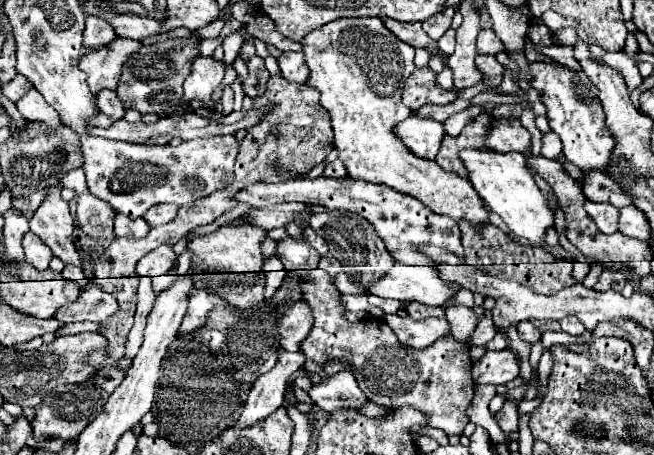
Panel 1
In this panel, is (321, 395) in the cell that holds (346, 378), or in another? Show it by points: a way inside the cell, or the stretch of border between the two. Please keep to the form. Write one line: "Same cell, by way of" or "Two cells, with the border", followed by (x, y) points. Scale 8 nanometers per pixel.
Same cell, by way of (333, 386)

